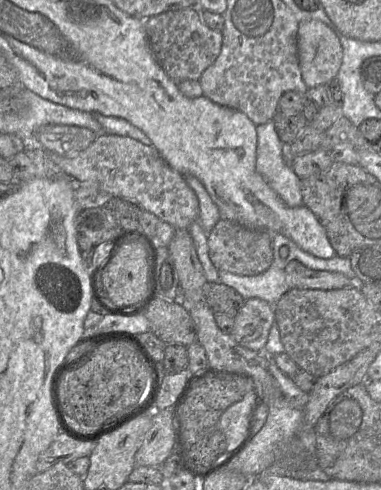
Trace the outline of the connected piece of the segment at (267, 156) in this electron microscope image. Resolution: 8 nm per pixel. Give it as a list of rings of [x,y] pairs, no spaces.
[[[272,121],[256,126],[256,171],[289,207],[303,205],[301,179],[284,159],[285,144]]]

